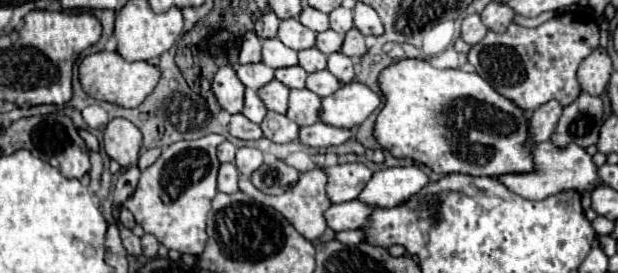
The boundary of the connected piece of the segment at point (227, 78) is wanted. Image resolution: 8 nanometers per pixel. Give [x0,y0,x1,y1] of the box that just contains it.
[212,65,244,113]

